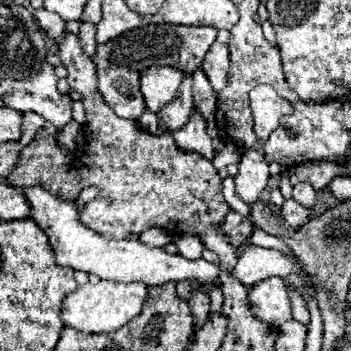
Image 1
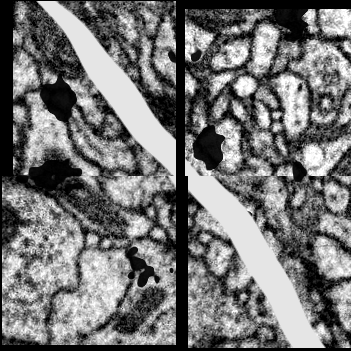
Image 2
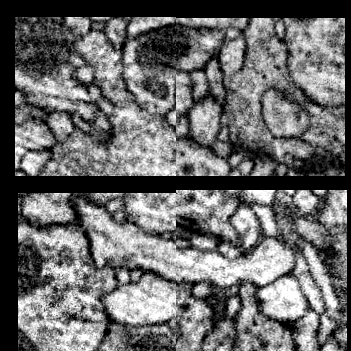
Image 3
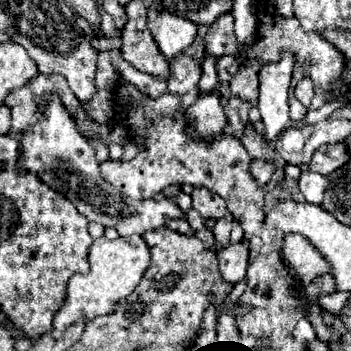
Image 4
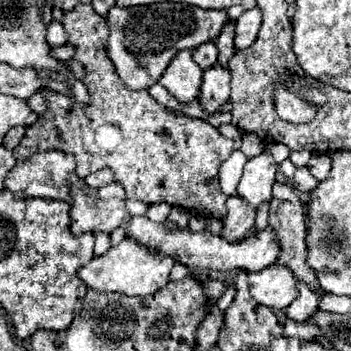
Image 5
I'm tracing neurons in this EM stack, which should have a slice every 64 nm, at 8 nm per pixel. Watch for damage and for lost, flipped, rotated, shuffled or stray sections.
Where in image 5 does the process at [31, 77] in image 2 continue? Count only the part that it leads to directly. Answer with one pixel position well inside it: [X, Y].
[2, 113]

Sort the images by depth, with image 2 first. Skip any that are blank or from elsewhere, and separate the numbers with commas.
2, 4, 1, 3, 5

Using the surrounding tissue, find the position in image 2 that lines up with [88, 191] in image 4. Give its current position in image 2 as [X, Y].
[83, 200]

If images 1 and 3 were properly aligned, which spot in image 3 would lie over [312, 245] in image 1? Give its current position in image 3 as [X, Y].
[330, 240]

